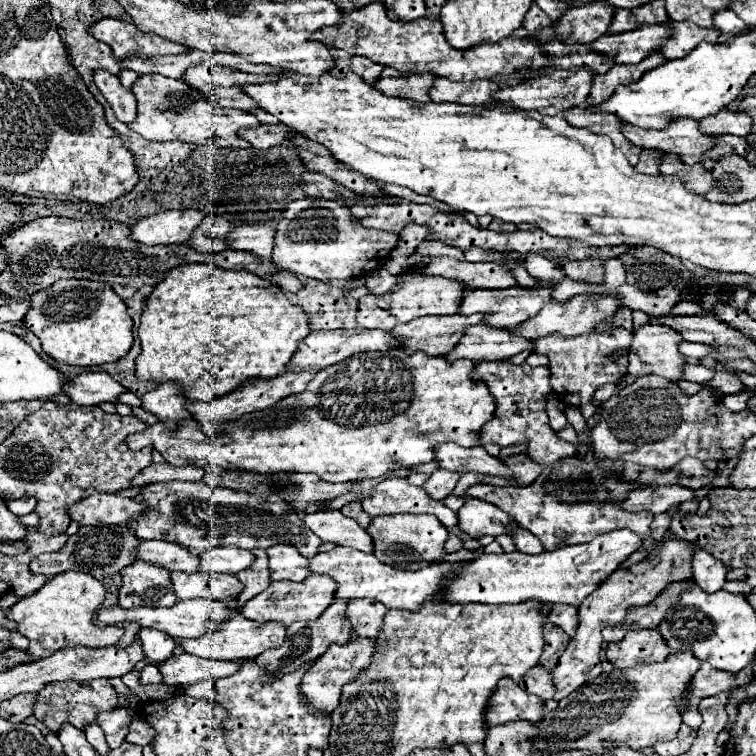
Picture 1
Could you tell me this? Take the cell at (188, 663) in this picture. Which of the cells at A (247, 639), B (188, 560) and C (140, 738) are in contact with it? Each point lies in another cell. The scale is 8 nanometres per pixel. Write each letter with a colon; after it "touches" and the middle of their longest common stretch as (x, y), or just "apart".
A: touches (207, 659)
B: apart
C: apart

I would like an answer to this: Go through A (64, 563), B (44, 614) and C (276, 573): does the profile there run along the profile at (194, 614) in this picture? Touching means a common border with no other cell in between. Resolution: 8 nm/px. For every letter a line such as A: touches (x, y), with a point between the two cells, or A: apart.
A: touches (109, 606)
B: touches (107, 625)
C: apart

